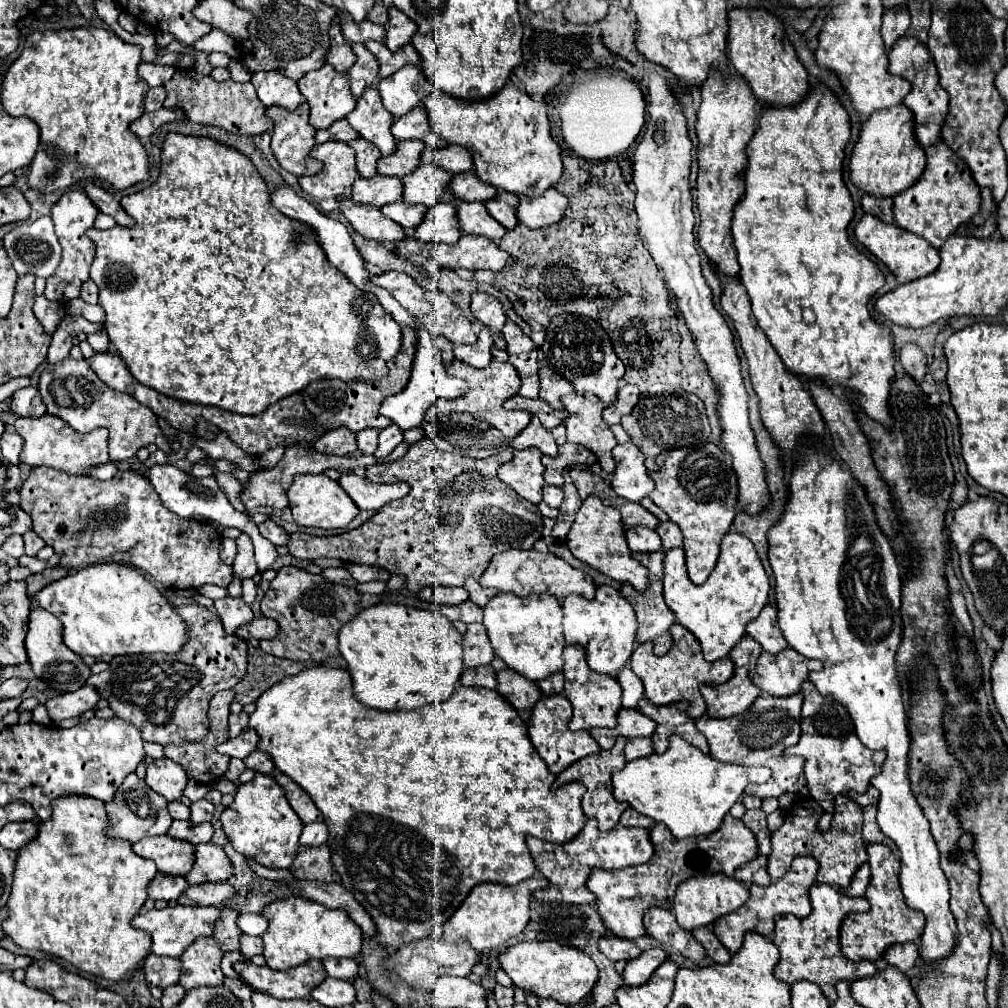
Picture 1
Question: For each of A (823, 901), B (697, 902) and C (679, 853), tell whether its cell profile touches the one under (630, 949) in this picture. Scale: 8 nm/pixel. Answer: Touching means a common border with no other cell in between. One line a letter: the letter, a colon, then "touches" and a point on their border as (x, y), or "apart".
A: apart
B: apart
C: touches (622, 938)

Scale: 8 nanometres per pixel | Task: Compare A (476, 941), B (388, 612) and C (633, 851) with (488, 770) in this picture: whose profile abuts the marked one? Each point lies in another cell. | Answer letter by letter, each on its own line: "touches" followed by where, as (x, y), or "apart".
A: touches (490, 882)
B: touches (393, 710)
C: touches (548, 841)

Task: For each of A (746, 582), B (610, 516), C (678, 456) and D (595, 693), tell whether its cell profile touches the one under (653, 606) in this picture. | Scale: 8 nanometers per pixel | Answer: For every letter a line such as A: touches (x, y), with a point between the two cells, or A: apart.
A: touches (662, 588)
B: touches (645, 568)
C: apart
D: apart

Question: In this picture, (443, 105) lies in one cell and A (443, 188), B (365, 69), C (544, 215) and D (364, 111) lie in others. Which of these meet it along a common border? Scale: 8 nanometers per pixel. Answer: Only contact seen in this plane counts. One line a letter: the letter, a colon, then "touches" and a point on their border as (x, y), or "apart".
A: apart
B: apart
C: touches (536, 196)
D: apart

